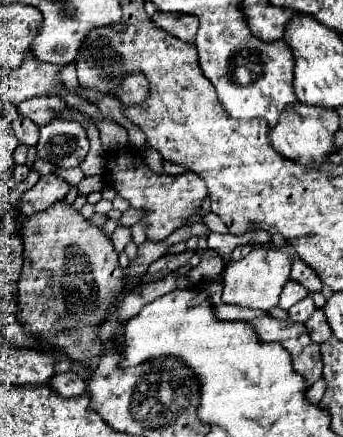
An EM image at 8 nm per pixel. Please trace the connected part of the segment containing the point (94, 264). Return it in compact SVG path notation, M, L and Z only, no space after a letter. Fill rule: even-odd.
M58 200L48 210L42 210L32 216L22 216L20 220L20 238L24 242L24 268L18 280L18 320L30 334L38 334L50 340L52 346L62 346L72 360L82 362L88 370L94 370L100 362L98 342L94 342L94 326L102 322L106 306L114 298L122 298L122 278L126 274L118 264L118 254L112 246L112 240L104 230L90 220L86 220L74 206L66 200Z

